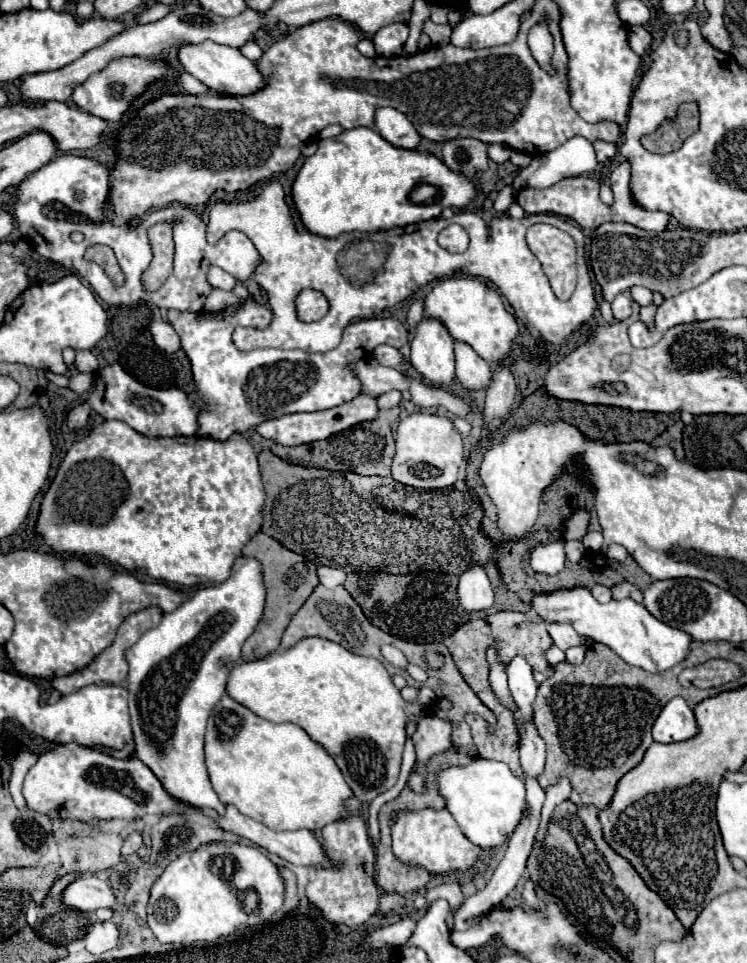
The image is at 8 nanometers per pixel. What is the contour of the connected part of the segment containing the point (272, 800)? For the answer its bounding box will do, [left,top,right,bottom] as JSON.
[205,696,353,830]

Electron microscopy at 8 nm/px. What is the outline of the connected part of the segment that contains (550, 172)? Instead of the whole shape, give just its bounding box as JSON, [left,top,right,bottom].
[513,136,597,188]

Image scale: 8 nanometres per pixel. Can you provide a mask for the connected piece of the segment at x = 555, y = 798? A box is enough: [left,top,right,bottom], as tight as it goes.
[535,778,571,842]

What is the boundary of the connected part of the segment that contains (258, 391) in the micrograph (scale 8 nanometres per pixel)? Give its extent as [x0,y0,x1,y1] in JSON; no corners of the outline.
[167,296,407,440]

